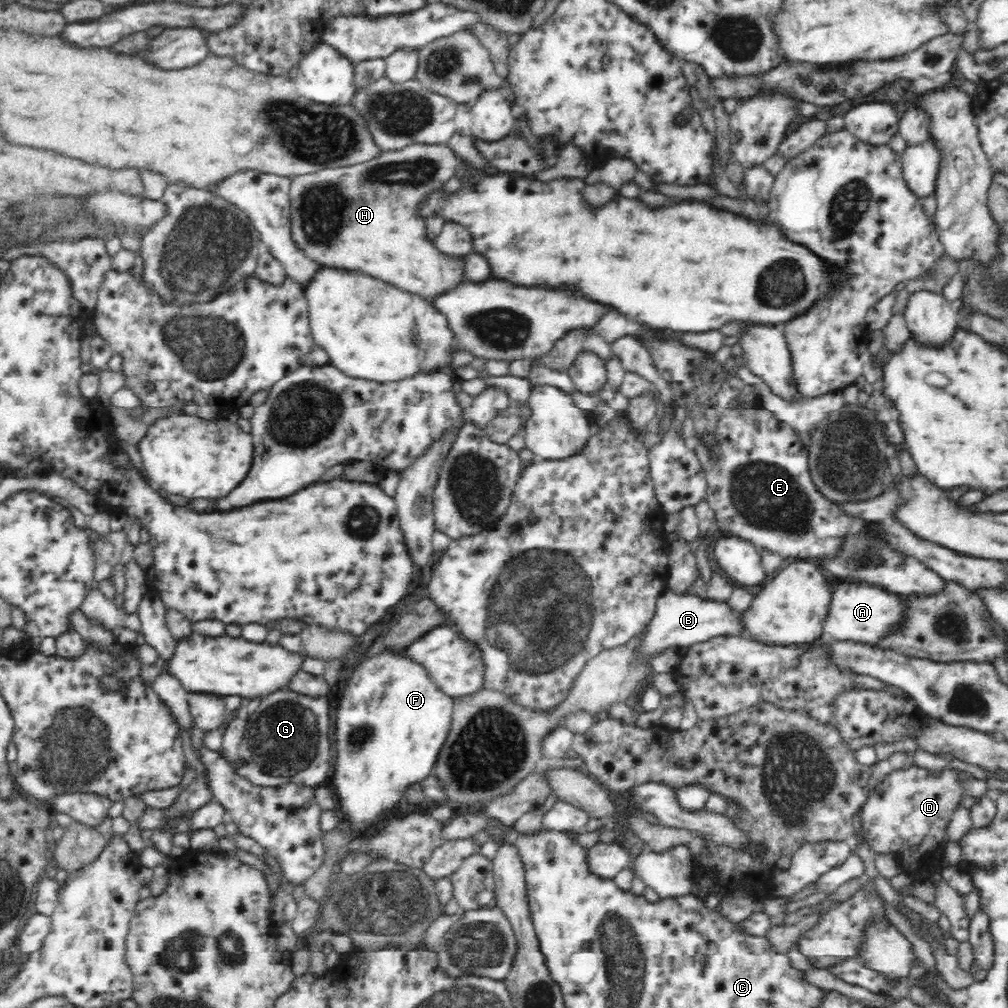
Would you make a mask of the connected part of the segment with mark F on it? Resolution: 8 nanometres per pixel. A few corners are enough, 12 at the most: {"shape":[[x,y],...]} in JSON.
{"shape":[[406,649],[336,700],[342,815],[364,828],[432,772],[457,698]]}

